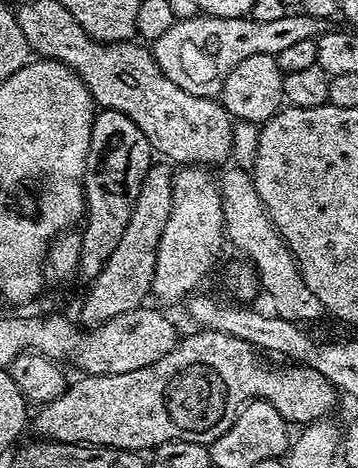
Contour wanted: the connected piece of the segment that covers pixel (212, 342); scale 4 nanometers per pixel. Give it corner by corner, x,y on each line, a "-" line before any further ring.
200,328
182,338
157,363
140,367
138,371
125,371
125,375
80,376
80,381
72,380
66,391
57,399
47,402
38,410
39,418
34,418
33,429
45,441
60,441
66,445
102,445
105,449
129,449
132,451
154,450
161,443
173,439
185,439
185,443
201,443
211,446
237,419
237,415
250,401
256,399
273,403
277,411
292,426
306,427
315,421
324,420
335,409
341,399
329,379
308,369
305,365
294,364
291,369
278,369
267,361
262,361
260,350
248,342
221,331

